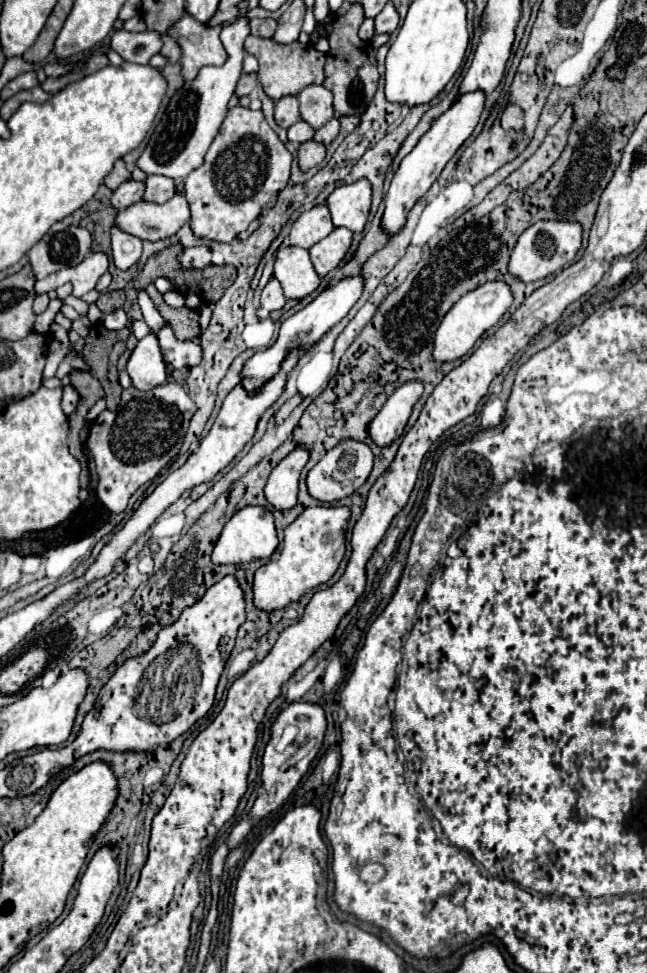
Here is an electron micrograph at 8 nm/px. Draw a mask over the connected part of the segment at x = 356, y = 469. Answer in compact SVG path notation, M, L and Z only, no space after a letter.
M342 441L340 445L336 445L334 449L330 449L310 471L308 471L308 477L306 477L306 485L308 485L308 493L322 501L322 503L336 503L344 497L350 497L356 489L360 489L370 471L372 471L372 461L374 461L374 455L370 451L370 447L366 443L360 443L360 441Z

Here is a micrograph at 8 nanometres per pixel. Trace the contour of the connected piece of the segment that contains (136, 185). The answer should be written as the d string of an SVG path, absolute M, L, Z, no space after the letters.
M124 181L112 195L112 205L118 207L118 209L126 209L134 203L138 203L144 195L144 189L146 189L146 181Z

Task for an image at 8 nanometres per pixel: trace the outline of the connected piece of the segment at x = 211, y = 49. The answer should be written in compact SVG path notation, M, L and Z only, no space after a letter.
M184 13L172 27L168 29L168 35L174 37L182 49L182 77L186 81L194 79L198 73L198 67L204 65L222 65L226 61L226 51L220 41L222 25L208 27L192 15Z

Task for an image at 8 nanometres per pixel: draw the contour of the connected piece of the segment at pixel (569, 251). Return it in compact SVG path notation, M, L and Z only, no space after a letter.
M538 221L534 225L530 225L518 239L510 263L508 263L508 273L518 277L522 283L532 283L538 279L544 279L560 269L566 267L566 263L570 263L580 245L582 245L582 227L580 223L574 221Z

